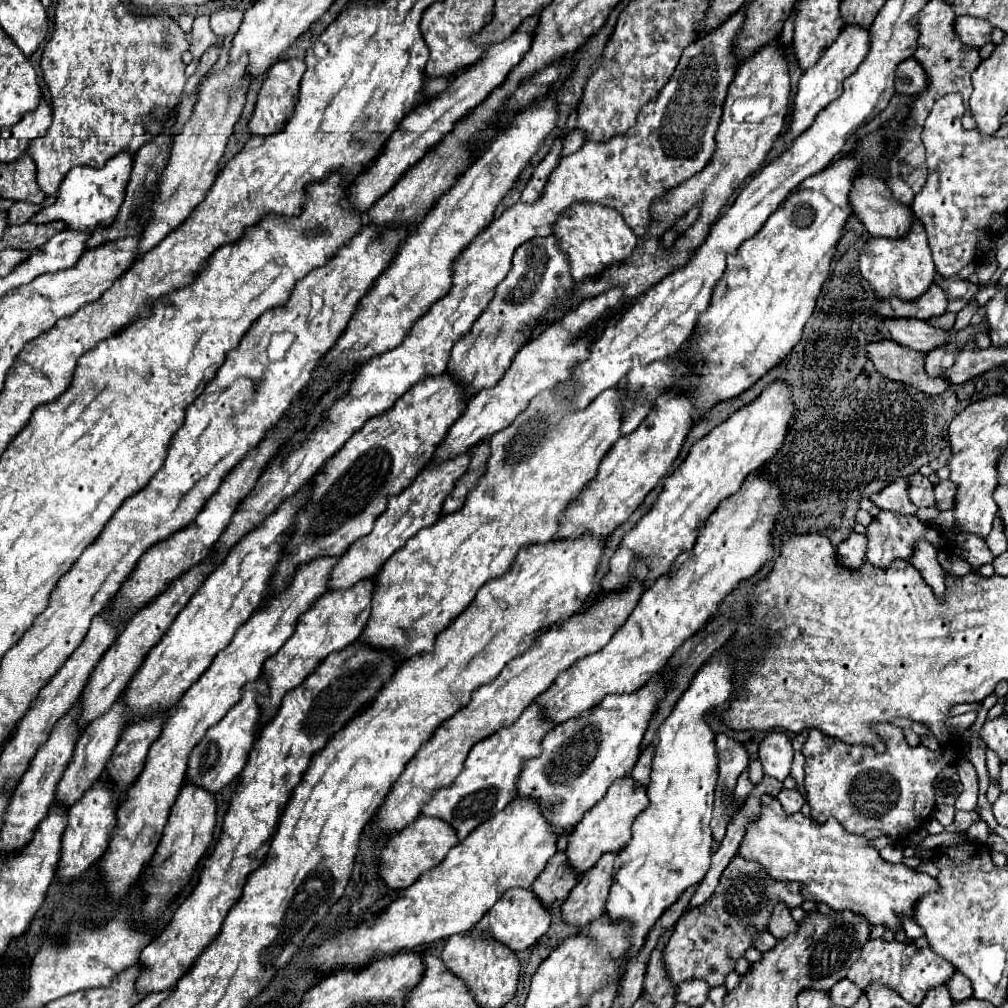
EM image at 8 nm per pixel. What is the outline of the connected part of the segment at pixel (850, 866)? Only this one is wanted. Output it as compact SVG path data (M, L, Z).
M762 797L762 815L758 823L754 821L748 825L746 839L742 841L738 855L742 855L744 859L760 861L768 875L778 881L800 881L804 899L814 903L826 903L834 911L852 911L856 915L866 917L866 921L872 923L872 927L884 925L892 933L902 929L900 915L914 917L914 907L922 895L940 891L938 881L934 877L930 877L928 873L914 871L904 863L894 865L884 861L876 847L872 847L862 835L846 833L836 819L828 819L824 825L820 825L802 813L788 815L782 811L782 805L772 797Z

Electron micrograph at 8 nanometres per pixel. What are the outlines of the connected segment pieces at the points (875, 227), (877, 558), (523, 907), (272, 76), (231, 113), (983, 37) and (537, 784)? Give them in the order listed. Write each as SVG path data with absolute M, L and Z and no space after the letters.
M860 175L856 181L854 181L854 187L850 191L850 205L852 205L852 211L858 215L858 219L864 223L866 231L872 235L872 237L892 237L892 239L900 239L900 237L906 237L906 233L912 229L914 225L914 215L912 215L912 209L904 203L898 203L892 195L890 195L890 189L888 185L882 181L882 179L876 179L876 177L864 177Z
M880 511L880 515L874 517L874 521L868 525L866 539L868 539L868 549L866 549L868 563L882 569L890 567L890 563L894 563L896 559L910 561L910 557L916 551L918 539L926 539L932 547L936 547L938 551L944 551L944 537L932 525L922 523L916 515L898 515L890 511Z
M514 887L514 891L506 891L506 895L502 895L502 899L498 899L498 903L490 909L490 913L486 913L482 917L482 923L478 923L478 931L488 931L496 941L508 945L512 951L522 951L530 945L534 945L550 927L552 915L550 909L534 895L534 891L522 891L520 887Z
M302 59L278 61L278 63L274 63L274 65L270 67L270 71L268 71L264 83L262 83L262 89L260 89L260 93L258 93L256 109L254 109L252 119L250 119L250 123L248 123L252 135L272 135L272 133L282 131L282 127L286 125L286 121L292 117L294 105L296 105L296 101L298 101L298 85L300 85L304 67L306 67L306 65L304 65Z
M246 55L236 65L228 65L204 83L190 121L182 127L182 133L174 137L168 165L162 171L162 177L158 179L158 195L150 205L150 219L146 221L146 227L142 227L142 233L138 237L136 259L156 247L178 225L182 225L186 217L194 211L194 207L202 203L206 191L216 181L216 175L220 171L218 163L224 155L226 141L232 135L232 127L242 113L246 89Z
M968 15L956 19L956 33L970 47L982 47L982 45L990 43L992 29L994 27L990 27L990 23L986 23L984 19L974 19Z
M666 665L660 673L656 673L638 691L626 693L626 695L606 695L596 707L592 707L592 711L584 711L582 715L556 725L542 739L542 755L530 759L522 769L522 775L518 779L518 795L536 799L542 805L546 819L550 821L550 825L554 827L554 831L558 835L564 833L566 827L574 827L584 817L584 813L590 811L606 795L608 787L616 779L620 779L632 771L632 767L638 761L642 737L648 729L648 723L650 723L652 715L656 713L660 699L664 699L668 693L666 683L674 677L676 677L676 669Z

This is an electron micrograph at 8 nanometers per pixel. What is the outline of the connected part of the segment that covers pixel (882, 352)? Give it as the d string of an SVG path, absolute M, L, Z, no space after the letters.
M890 339L874 341L866 349L868 349L868 357L876 365L876 369L888 379L908 383L928 395L940 395L950 385L942 377L926 375L926 369L924 369L926 355L920 351L916 353L916 351L902 347Z

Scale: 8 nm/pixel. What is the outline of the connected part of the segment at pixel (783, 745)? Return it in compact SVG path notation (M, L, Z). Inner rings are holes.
M770 733L758 749L758 759L762 761L764 773L770 777L776 777L780 781L784 781L790 775L790 767L792 767L792 741L788 739L786 733Z

